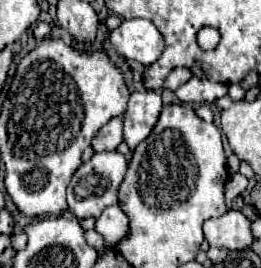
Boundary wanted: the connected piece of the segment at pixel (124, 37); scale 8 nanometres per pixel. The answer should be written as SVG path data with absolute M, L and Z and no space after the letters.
M145 18L123 20L119 28L111 30L109 42L115 46L119 56L147 66L153 64L163 52L163 36L155 24Z

